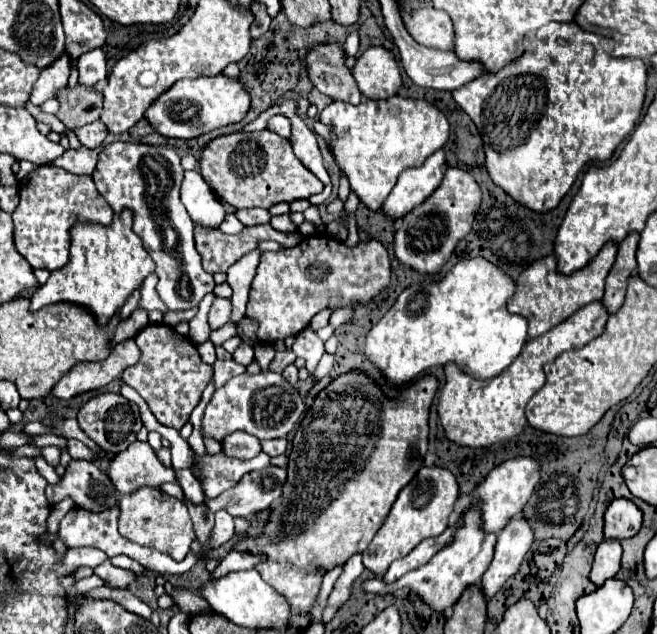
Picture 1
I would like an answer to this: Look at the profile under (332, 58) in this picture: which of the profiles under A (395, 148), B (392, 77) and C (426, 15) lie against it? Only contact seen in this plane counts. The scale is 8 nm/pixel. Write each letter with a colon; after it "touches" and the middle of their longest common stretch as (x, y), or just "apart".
A: touches (347, 101)
B: touches (357, 85)
C: apart

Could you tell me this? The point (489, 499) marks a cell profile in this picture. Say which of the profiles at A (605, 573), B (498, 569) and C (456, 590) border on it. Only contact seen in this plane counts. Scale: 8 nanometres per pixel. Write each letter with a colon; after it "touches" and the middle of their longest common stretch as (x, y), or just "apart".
A: apart
B: touches (508, 520)
C: touches (482, 517)

